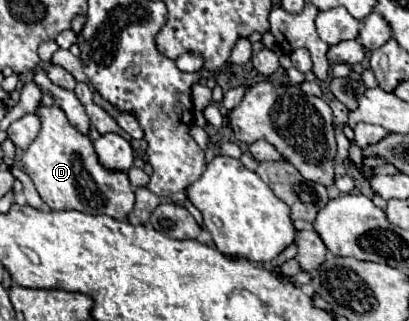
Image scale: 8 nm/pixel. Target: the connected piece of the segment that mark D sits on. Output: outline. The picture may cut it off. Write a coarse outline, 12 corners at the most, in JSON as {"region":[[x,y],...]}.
{"region":[[39,105],[23,171],[53,209],[135,207],[125,171],[99,163],[89,135]]}

